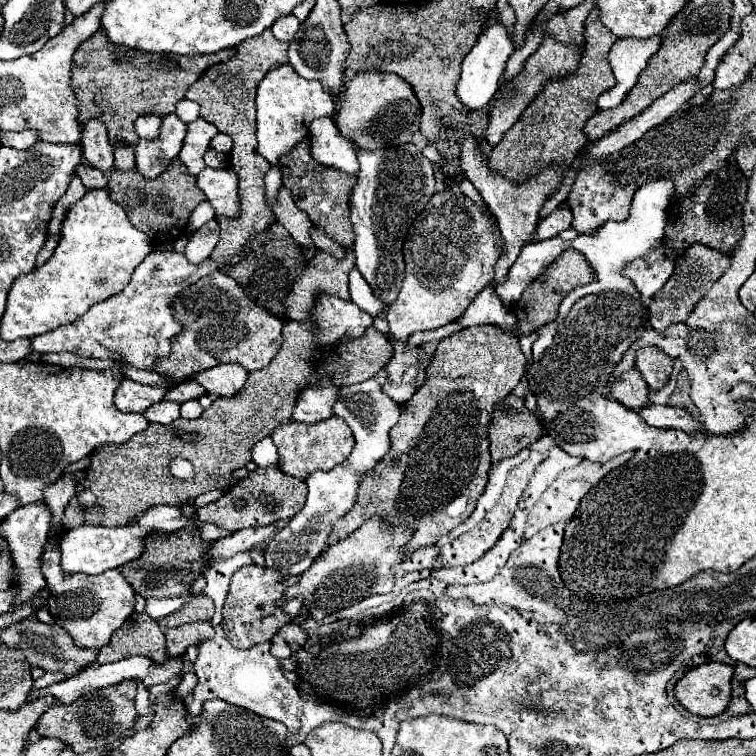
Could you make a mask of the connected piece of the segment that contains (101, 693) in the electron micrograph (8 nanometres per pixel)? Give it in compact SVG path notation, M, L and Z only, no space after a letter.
M121 681L113 687L105 687L93 693L87 693L85 697L79 697L77 701L69 705L51 705L37 721L35 729L41 737L57 737L65 741L67 747L71 747L75 753L85 753L91 749L101 749L117 739L135 725L137 711L135 711L135 681Z

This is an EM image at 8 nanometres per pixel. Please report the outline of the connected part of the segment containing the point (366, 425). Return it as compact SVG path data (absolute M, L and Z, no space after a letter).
M367 379L339 389L337 401L333 405L333 415L345 419L347 425L351 425L355 445L347 461L329 471L311 473L305 479L307 501L301 513L297 513L297 517L293 517L268 544L265 567L271 567L283 575L301 575L321 555L329 539L333 521L343 517L353 507L361 476L373 469L373 465L389 451L389 429L399 420L400 406L387 394L381 393L381 385L377 385L375 379Z

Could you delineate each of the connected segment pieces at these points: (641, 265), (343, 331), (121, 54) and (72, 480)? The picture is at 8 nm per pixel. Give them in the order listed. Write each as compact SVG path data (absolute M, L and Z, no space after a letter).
M659 243L659 247L653 249L653 253L647 253L645 257L641 257L641 261L633 261L633 265L629 265L629 269L625 271L625 277L633 281L633 285L639 289L643 297L651 299L673 273L673 261L675 257L669 257L669 261L661 257Z
M321 297L313 323L321 325L321 345L331 345L333 341L339 341L339 337L361 337L361 333L373 325L373 317L353 301Z
M101 29L81 43L73 57L71 85L77 95L79 123L83 125L89 117L97 117L107 125L109 141L115 149L115 169L135 169L133 149L137 145L137 133L133 133L133 121L141 113L169 115L175 105L185 99L187 89L211 67L231 59L237 51L223 49L221 53L197 55L197 57L165 57L165 53L129 53L129 49L113 49L105 41Z
M77 471L77 473L71 473L71 475L63 475L53 485L47 485L45 487L45 505L53 513L51 529L49 529L49 539L51 539L53 531L57 533L63 527L61 525L61 519L63 519L65 505L75 495L75 487L77 487L77 483L81 479L83 479L83 471Z

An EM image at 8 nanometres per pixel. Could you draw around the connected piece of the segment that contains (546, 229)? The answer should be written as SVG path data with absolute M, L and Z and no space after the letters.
M559 205L553 213L549 213L539 221L537 239L551 239L553 235L559 235L569 227L571 227L571 209L567 205L565 207Z

